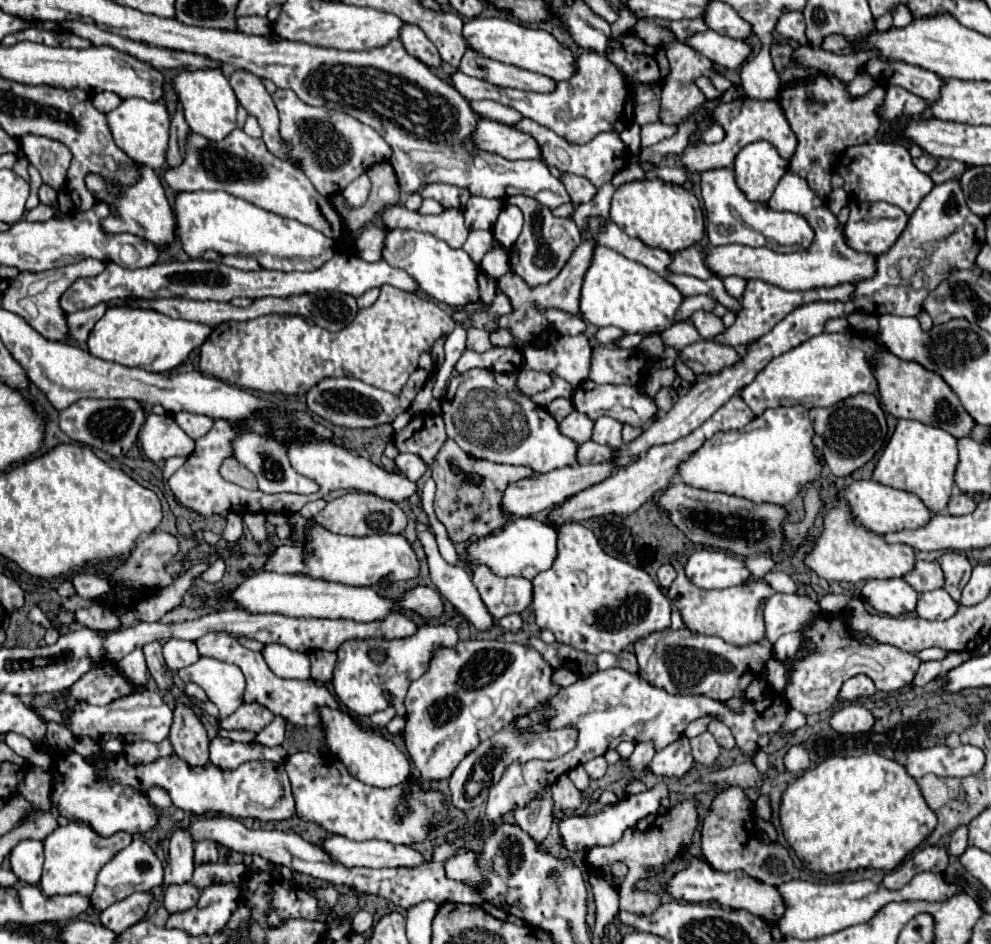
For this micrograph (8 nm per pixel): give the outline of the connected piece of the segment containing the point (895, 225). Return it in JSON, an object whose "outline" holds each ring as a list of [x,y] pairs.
{"outline":[[[850,198],[848,210],[850,216],[848,222],[844,224],[844,236],[848,246],[858,252],[868,252],[874,256],[886,252],[894,244],[894,240],[902,234],[902,228],[906,228],[908,220],[908,216],[898,206],[892,206],[888,202],[860,202]]]}

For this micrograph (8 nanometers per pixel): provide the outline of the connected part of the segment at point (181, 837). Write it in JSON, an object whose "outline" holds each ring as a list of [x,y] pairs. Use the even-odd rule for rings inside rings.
{"outline":[[[176,830],[170,838],[170,862],[164,868],[162,888],[174,884],[186,884],[194,872],[194,840],[186,830]]]}

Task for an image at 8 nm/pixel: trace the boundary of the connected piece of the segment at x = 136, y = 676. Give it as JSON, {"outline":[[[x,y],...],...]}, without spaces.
{"outline":[[[140,648],[130,652],[128,656],[124,656],[118,662],[118,668],[130,682],[134,682],[134,684],[144,684],[146,682],[148,668],[146,668],[146,662],[144,662],[144,652]]]}

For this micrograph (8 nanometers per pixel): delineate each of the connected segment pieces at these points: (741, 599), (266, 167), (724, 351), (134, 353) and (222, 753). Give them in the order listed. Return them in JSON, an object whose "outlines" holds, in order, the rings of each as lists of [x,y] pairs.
{"outlines":[[[[676,560],[672,564],[678,576],[668,588],[668,598],[680,610],[682,620],[688,630],[706,634],[706,636],[718,636],[724,642],[734,644],[734,646],[748,646],[754,642],[762,642],[766,638],[762,610],[764,610],[766,600],[776,592],[770,584],[762,580],[748,580],[748,582],[742,582],[738,586],[730,586],[724,590],[702,590],[702,588],[694,588],[694,584],[686,580],[682,572],[682,562]]],[[[234,130],[220,142],[212,142],[190,132],[184,144],[184,160],[176,168],[166,168],[162,178],[178,192],[194,190],[224,190],[236,198],[252,202],[258,208],[298,220],[334,240],[342,240],[342,222],[334,206],[314,190],[308,176],[288,160],[280,160],[268,152],[260,138],[250,138],[242,130]]],[[[698,340],[694,344],[688,344],[680,350],[682,362],[692,368],[696,376],[702,374],[714,374],[718,368],[726,368],[726,364],[734,364],[738,360],[738,352],[730,346],[712,342],[712,340]]],[[[108,306],[106,314],[96,322],[88,334],[88,352],[96,358],[110,360],[128,368],[144,368],[148,372],[168,372],[182,364],[188,354],[202,346],[210,326],[200,322],[190,322],[182,318],[170,318],[156,310],[134,308],[134,306]]],[[[220,736],[210,740],[208,752],[210,752],[210,764],[214,764],[222,770],[234,770],[240,764],[250,762],[250,760],[268,760],[268,762],[280,764],[288,756],[288,752],[282,746],[268,748],[258,742],[240,744],[240,742],[228,740],[228,738],[220,738]]]]}

